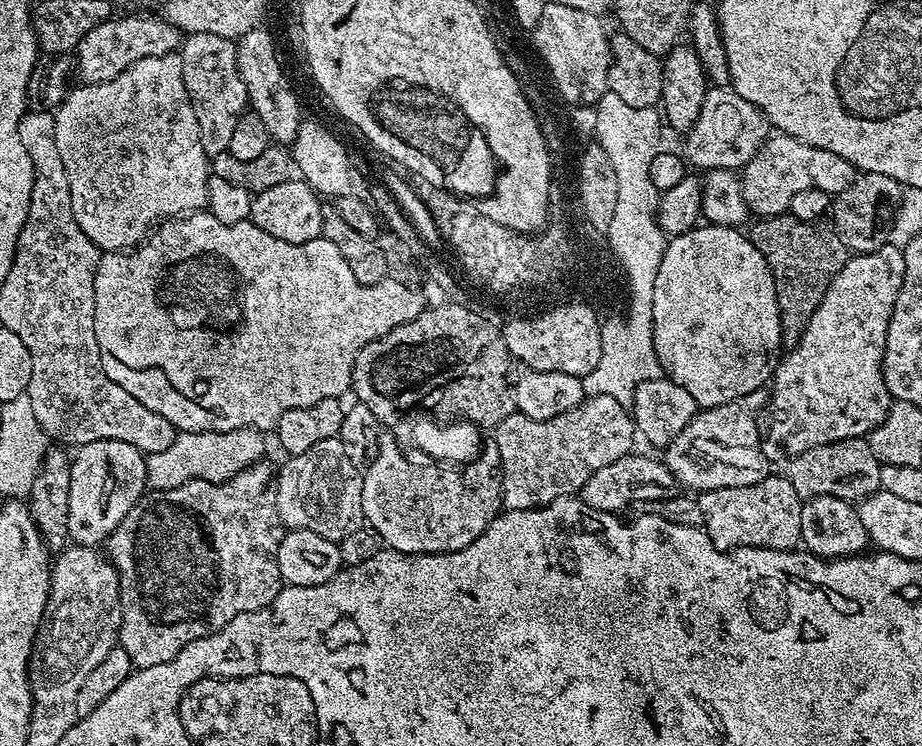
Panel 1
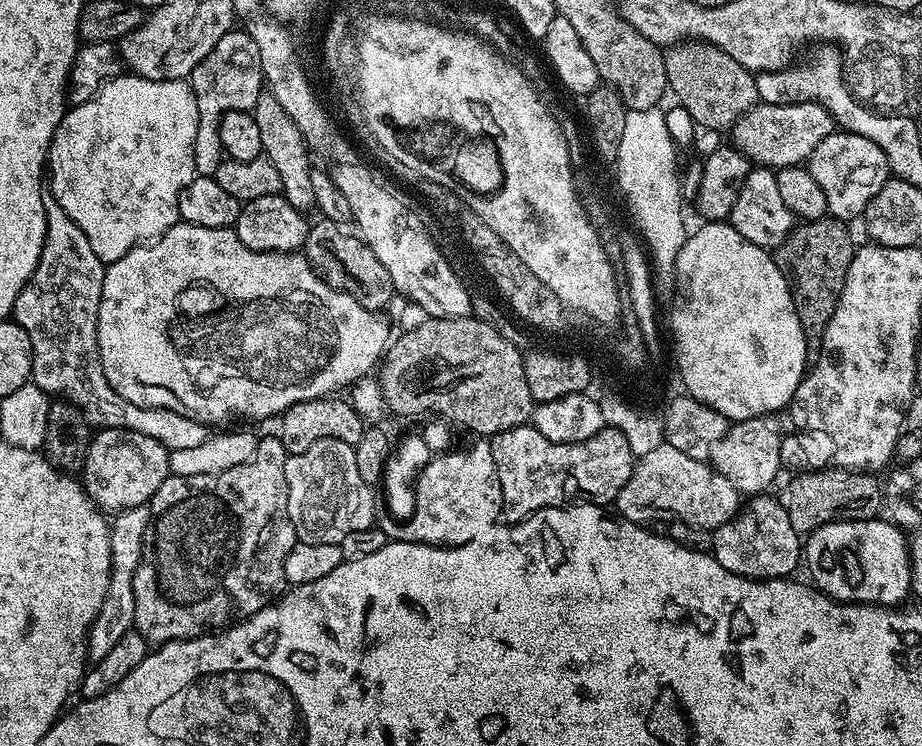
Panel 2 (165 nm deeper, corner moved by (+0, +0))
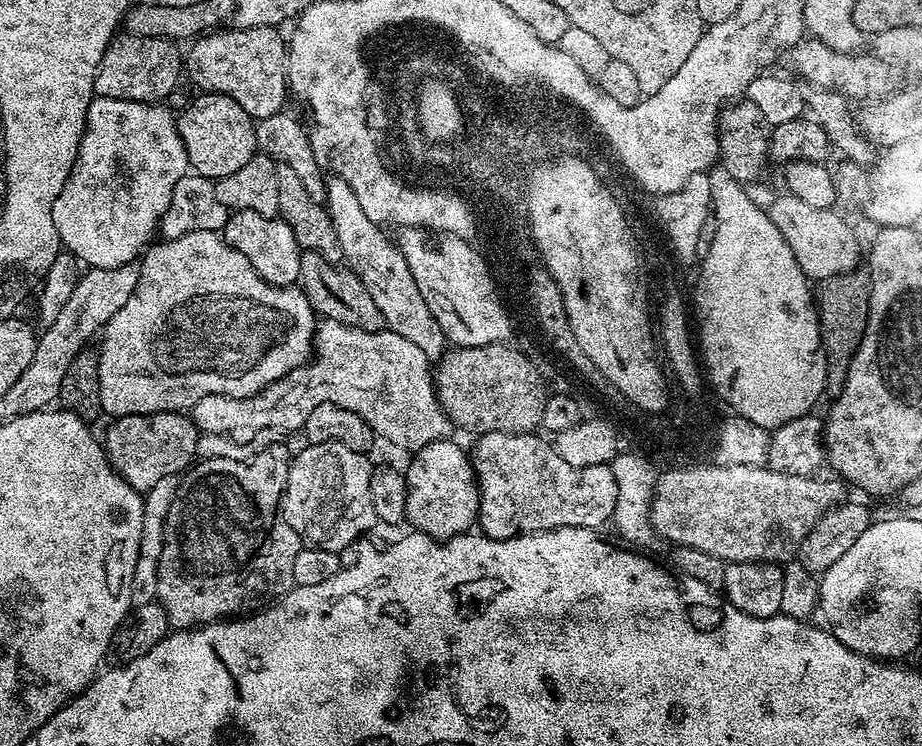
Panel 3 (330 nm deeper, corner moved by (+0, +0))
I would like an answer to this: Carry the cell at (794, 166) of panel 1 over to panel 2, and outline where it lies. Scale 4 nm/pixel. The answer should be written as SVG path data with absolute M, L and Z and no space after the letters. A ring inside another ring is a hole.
M843 130L822 138L808 157L806 167L826 194L829 213L845 222L852 222L855 216L856 219L863 217L870 198L874 198L874 194L878 194L878 190L882 190L884 183L890 179L888 159L882 146L870 142L870 138L862 138L862 134Z

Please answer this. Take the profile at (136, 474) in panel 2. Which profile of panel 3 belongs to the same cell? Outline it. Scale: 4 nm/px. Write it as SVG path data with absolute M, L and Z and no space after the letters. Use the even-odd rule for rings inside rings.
M145 412L118 416L102 436L104 451L112 469L138 493L150 491L167 476L180 476L197 459L196 443L200 437L192 419L184 412Z

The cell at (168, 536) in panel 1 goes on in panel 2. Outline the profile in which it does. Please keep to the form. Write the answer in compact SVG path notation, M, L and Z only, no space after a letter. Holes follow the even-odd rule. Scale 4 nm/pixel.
M261 435L256 446L255 456L245 464L239 464L230 470L222 470L218 474L194 474L193 476L169 474L162 482L162 486L158 486L158 490L152 495L150 501L153 513L142 541L142 558L138 562L134 574L134 628L135 631L142 634L142 638L148 640L149 645L168 644L171 640L194 640L197 636L215 633L217 630L223 629L229 622L247 620L249 616L262 610L267 604L273 603L285 591L286 554L290 554L290 550L298 543L296 531L290 522L288 513L288 491L286 490L284 467L289 455L290 453L282 446L279 435Z

